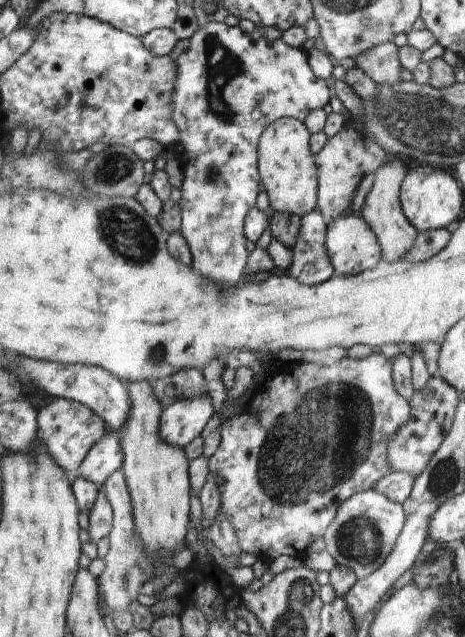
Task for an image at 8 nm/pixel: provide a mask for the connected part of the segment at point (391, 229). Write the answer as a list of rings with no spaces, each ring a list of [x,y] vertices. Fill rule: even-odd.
[[[393,159],[384,165],[378,167],[374,173],[374,181],[369,194],[365,197],[361,217],[373,229],[382,248],[382,259],[387,262],[393,262],[403,258],[411,245],[416,241],[418,230],[408,221],[403,214],[400,203],[400,186],[407,174],[408,169]]]

